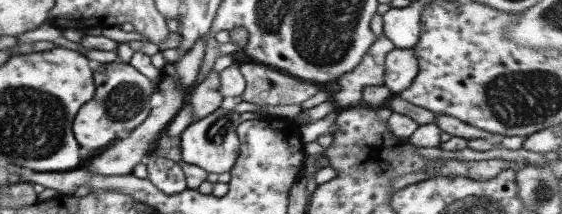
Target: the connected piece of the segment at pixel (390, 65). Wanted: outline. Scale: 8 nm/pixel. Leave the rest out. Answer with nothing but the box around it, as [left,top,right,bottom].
[384,49,419,95]

